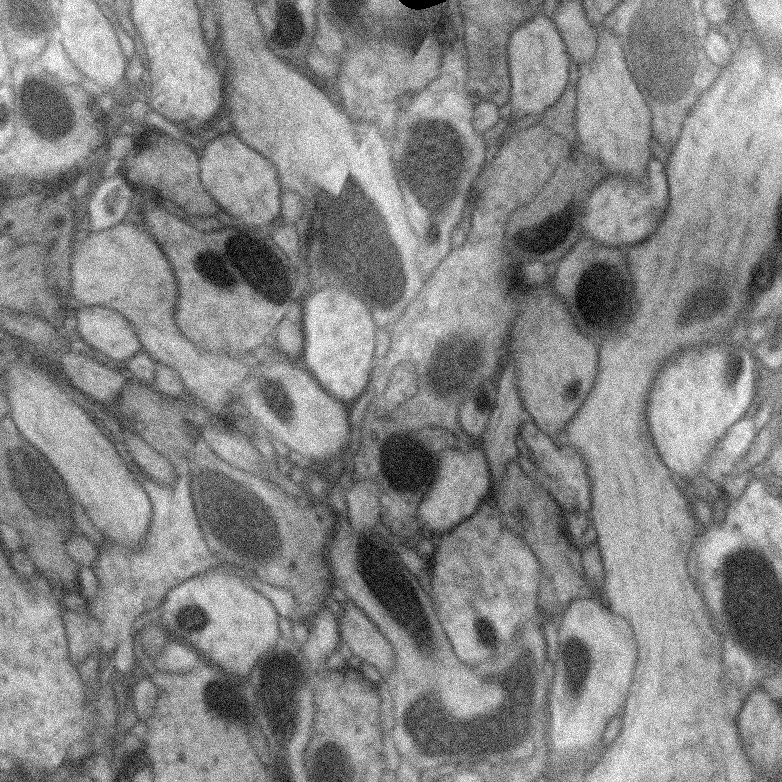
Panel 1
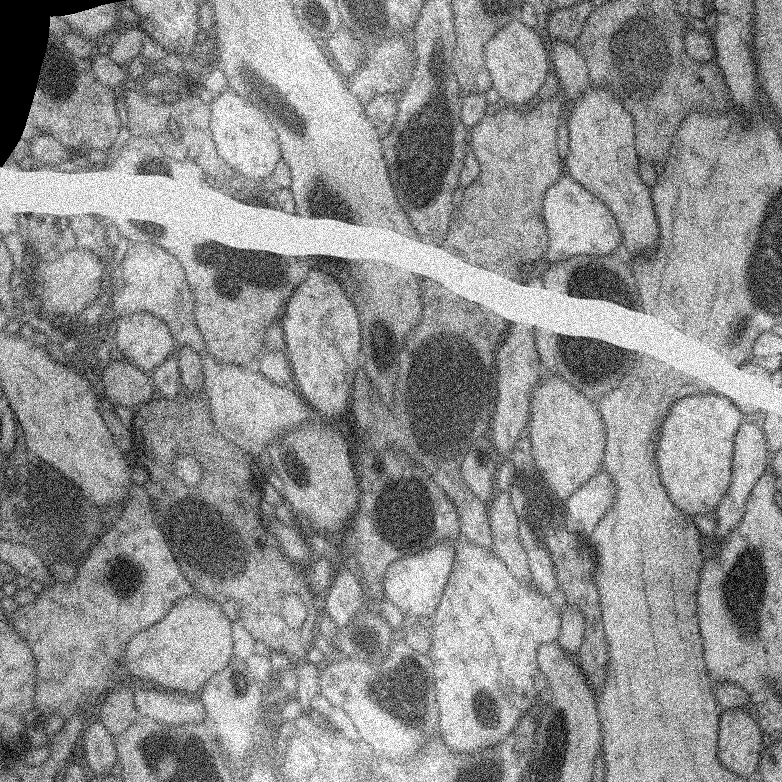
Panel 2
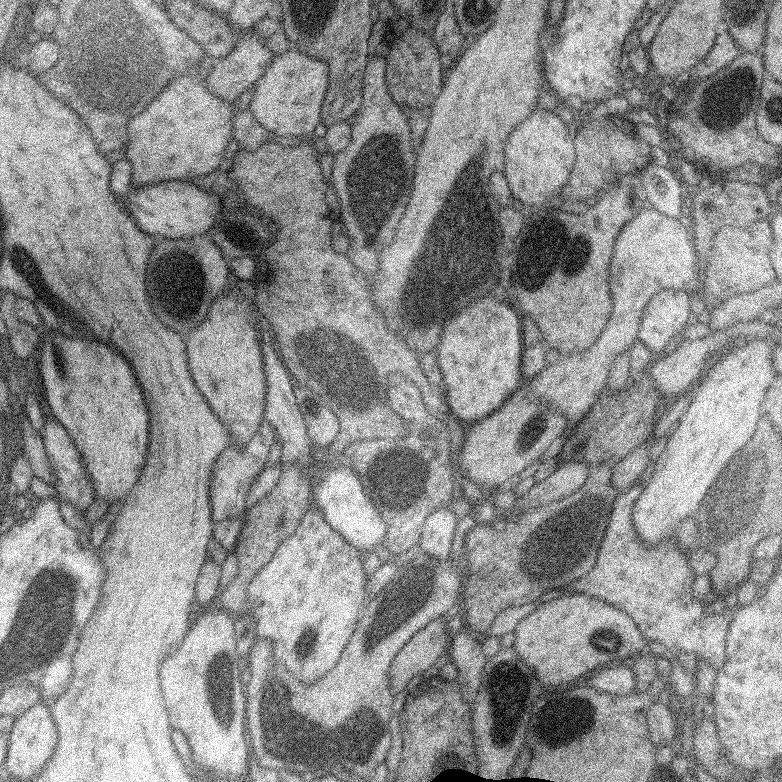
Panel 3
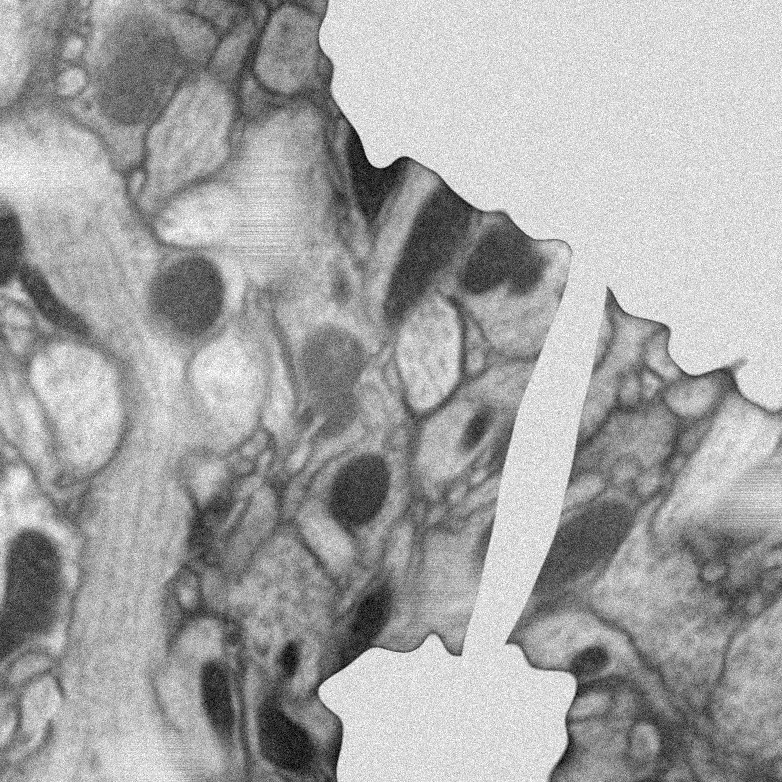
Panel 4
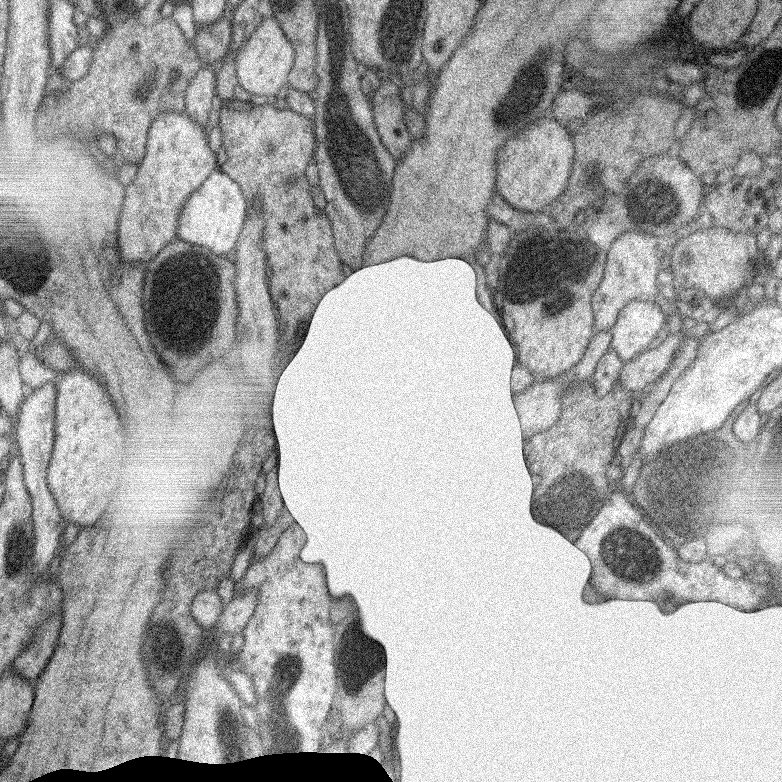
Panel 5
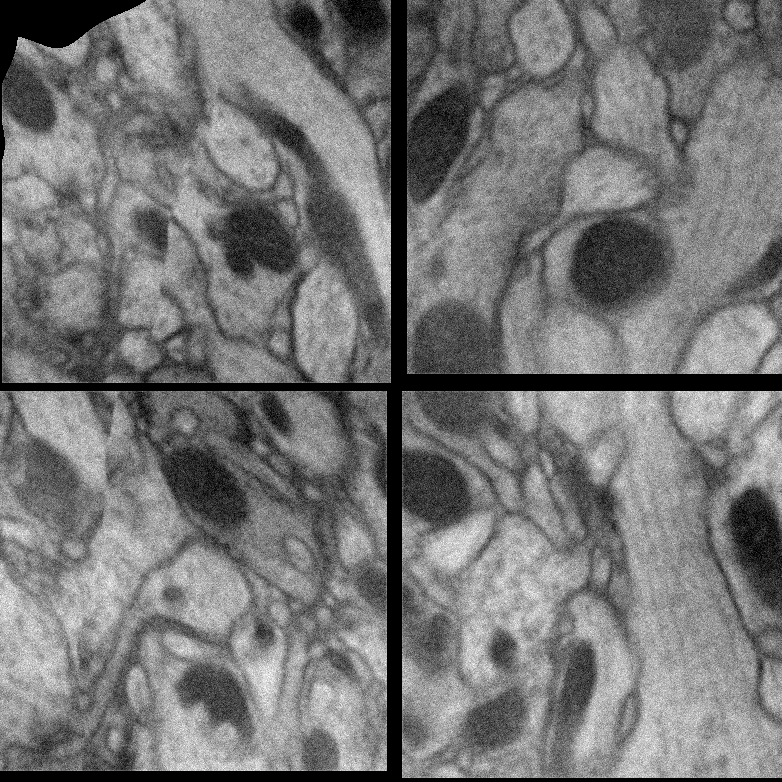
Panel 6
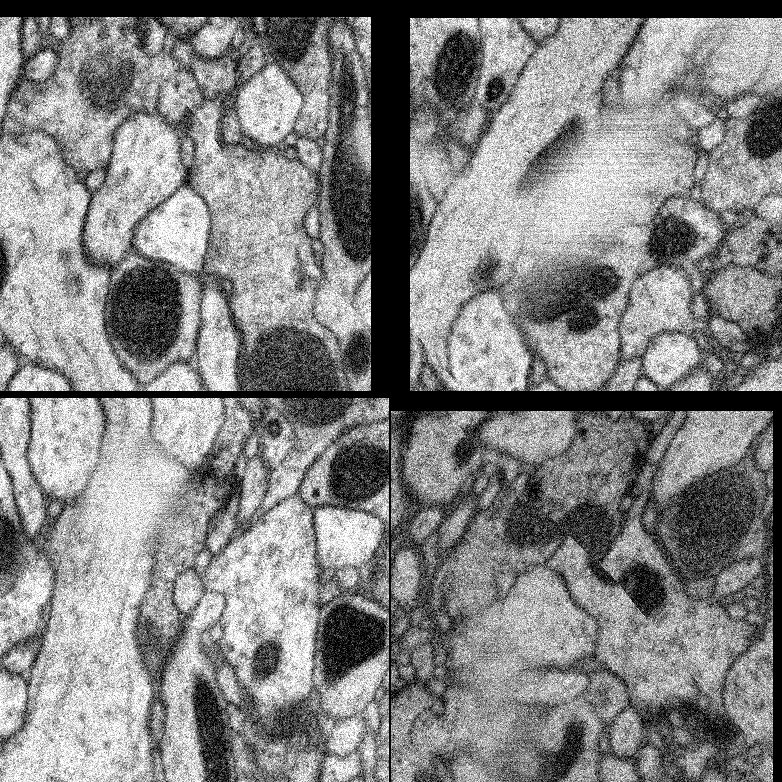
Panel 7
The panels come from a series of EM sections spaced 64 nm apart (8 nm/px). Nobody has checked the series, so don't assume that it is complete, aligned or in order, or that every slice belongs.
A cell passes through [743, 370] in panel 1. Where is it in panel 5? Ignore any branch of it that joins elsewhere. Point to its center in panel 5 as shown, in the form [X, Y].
[88, 455]

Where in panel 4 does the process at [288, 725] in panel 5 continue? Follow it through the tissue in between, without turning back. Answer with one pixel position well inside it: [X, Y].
[283, 607]

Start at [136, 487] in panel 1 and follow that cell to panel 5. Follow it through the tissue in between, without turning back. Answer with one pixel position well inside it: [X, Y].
[730, 365]

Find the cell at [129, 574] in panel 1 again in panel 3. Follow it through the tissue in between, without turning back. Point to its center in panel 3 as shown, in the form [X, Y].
[626, 575]

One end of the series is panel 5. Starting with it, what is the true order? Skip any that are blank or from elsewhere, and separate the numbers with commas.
5, 7, 2, 6, 4, 3, 1

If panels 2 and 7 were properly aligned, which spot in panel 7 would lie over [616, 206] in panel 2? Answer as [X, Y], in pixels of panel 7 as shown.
[131, 210]

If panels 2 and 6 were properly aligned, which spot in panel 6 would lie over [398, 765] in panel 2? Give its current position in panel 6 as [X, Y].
[419, 710]

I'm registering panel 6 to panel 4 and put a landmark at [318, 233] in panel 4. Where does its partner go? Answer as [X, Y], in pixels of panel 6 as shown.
[471, 211]

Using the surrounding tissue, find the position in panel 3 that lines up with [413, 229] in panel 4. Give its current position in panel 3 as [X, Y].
[425, 248]

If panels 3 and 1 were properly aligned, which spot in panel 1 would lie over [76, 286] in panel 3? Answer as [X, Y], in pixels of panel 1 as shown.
[709, 308]

